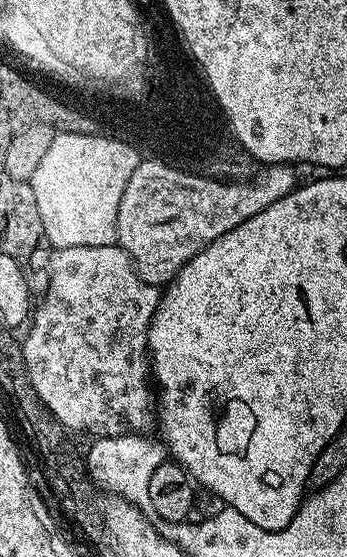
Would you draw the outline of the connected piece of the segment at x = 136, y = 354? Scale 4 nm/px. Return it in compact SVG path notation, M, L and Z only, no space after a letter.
M117 243L109 244L108 246L72 246L71 248L59 248L53 253L55 256L50 260L50 281L46 284L46 293L42 296L42 305L35 307L32 312L32 323L29 325L30 333L27 334L26 340L21 341L22 353L24 354L24 362L26 363L26 369L28 370L28 378L32 382L32 386L36 386L36 394L40 394L40 398L46 403L46 408L51 414L63 426L63 429L69 430L70 428L74 432L87 432L90 438L97 438L102 436L116 436L122 433L141 433L144 428L152 424L152 396L150 400L150 388L152 392L152 384L148 379L148 345L146 342L146 335L150 333L150 323L154 317L154 311L158 309L158 302L160 299L160 292L157 287L148 282L144 282L140 277L138 277L138 271L134 268L134 263L130 261L130 255L124 251Z

